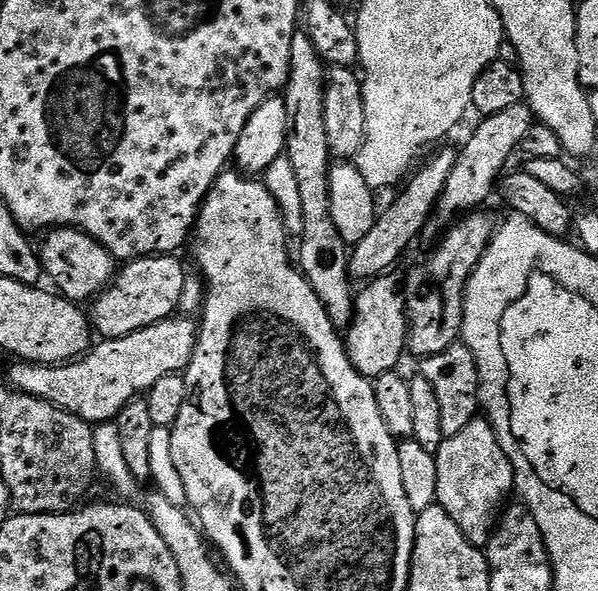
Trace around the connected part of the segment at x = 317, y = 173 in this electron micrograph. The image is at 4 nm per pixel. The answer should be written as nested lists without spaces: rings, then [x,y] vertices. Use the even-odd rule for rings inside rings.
[[[298,31],[290,43],[290,67],[292,70],[288,73],[288,84],[282,93],[288,120],[284,153],[290,159],[290,167],[294,167],[298,192],[302,198],[298,268],[310,283],[310,287],[314,287],[322,307],[326,307],[330,323],[334,323],[337,331],[344,331],[352,324],[354,282],[348,273],[350,247],[342,239],[342,235],[338,235],[338,227],[334,227],[334,215],[330,215],[330,171],[334,158],[330,143],[326,143],[326,66],[318,55],[312,38],[303,31]]]

